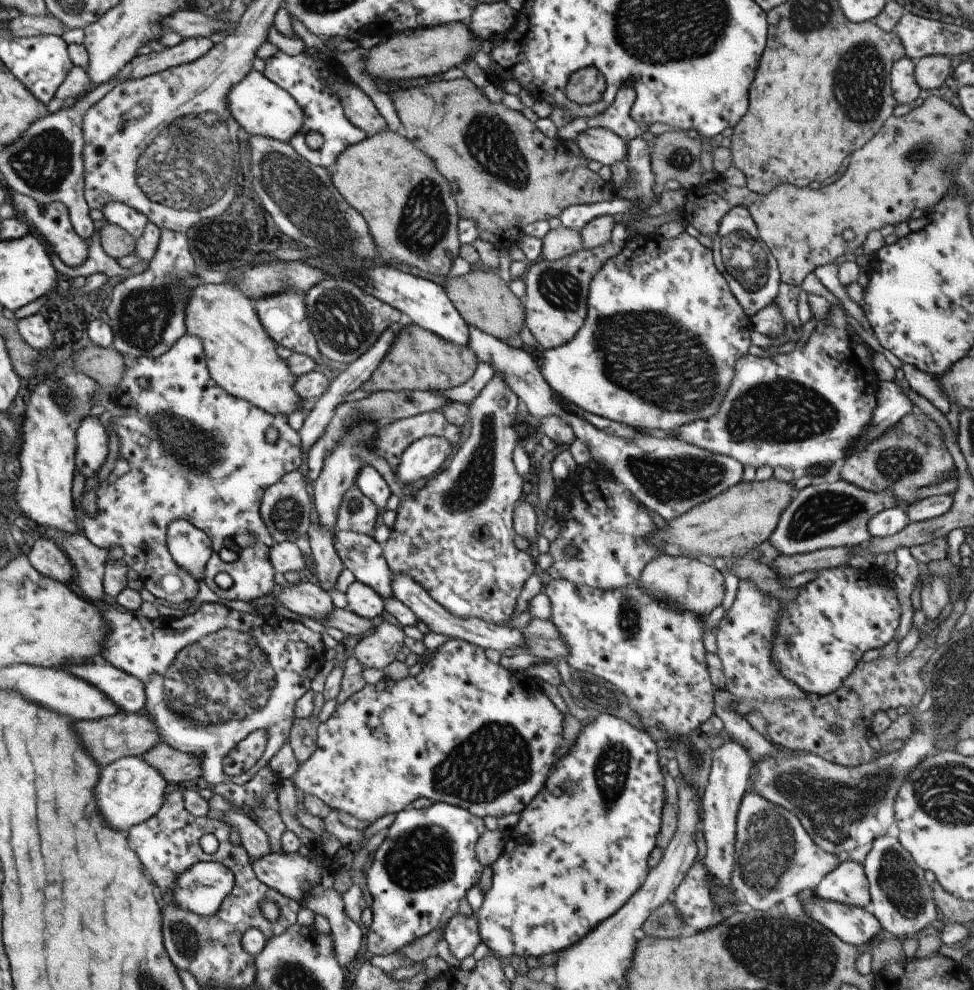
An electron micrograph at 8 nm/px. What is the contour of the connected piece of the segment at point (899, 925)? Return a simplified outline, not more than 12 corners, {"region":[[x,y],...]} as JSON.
{"region":[[897,837],[865,855],[868,910],[896,938],[935,919],[930,885]]}

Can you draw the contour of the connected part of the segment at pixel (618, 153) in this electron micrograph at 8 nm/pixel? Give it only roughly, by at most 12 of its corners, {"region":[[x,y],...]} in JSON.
{"region":[[586,128],[575,143],[587,161],[624,162],[628,142],[607,128]]}

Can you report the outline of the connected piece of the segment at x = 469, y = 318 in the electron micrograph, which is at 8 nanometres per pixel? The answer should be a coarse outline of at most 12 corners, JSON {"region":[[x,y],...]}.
{"region":[[496,272],[440,279],[467,326],[505,341],[524,325]]}

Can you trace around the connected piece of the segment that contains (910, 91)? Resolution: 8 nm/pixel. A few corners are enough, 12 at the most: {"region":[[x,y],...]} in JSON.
{"region":[[914,60],[891,64],[889,82],[896,104],[912,104],[920,91]]}

